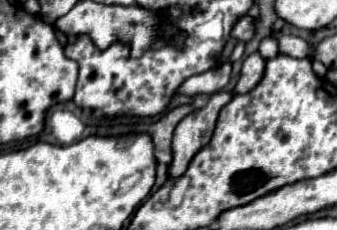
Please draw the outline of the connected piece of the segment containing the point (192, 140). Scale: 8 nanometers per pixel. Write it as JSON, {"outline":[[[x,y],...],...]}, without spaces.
{"outline":[[[216,92],[202,110],[188,114],[176,126],[174,140],[172,140],[172,162],[168,166],[170,178],[182,176],[188,168],[188,162],[198,154],[198,150],[202,150],[210,142],[218,112],[232,98],[234,98],[232,92]]]}

